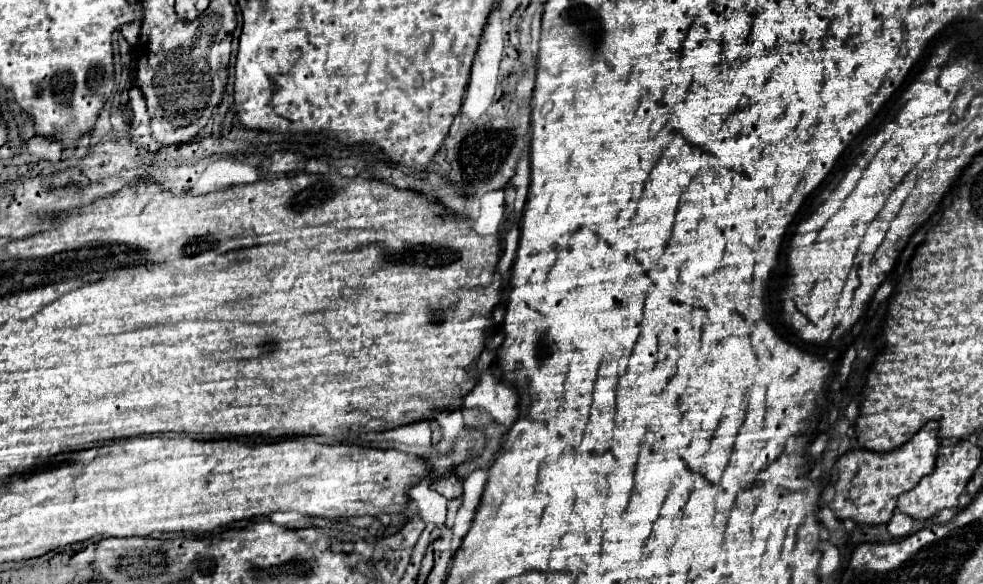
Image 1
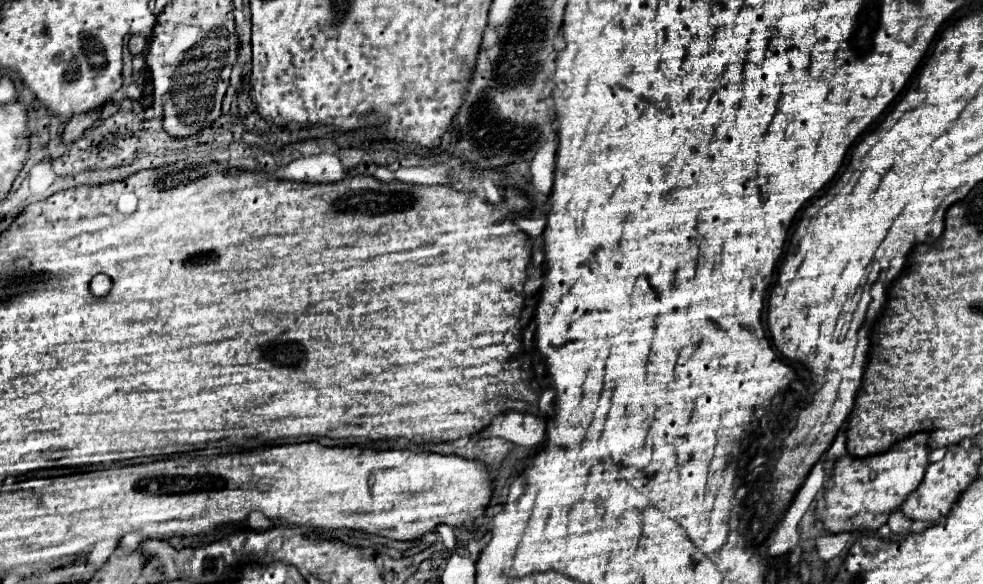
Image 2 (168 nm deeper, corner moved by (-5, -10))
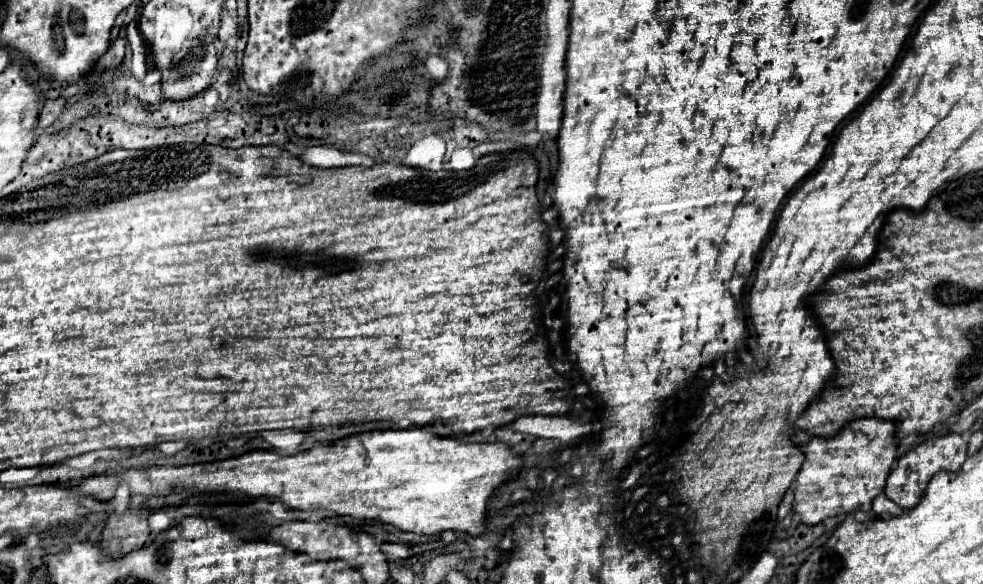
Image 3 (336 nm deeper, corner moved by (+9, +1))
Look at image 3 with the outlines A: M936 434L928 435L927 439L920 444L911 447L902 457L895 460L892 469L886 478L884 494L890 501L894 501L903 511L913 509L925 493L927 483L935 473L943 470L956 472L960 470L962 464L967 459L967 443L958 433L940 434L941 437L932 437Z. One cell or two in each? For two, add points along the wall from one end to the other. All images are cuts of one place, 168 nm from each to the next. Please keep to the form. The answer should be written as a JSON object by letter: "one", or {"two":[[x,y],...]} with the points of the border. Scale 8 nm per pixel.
{"A":"one"}

